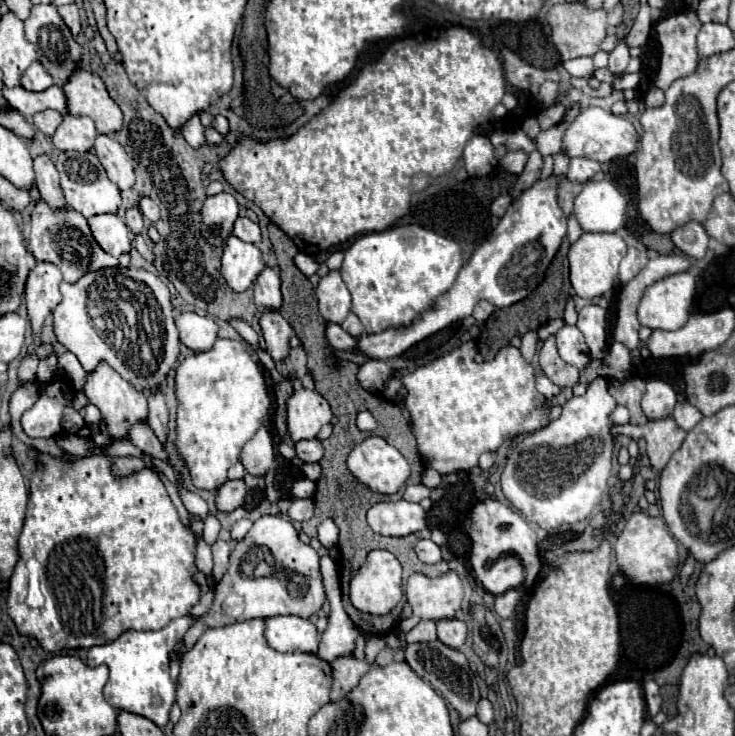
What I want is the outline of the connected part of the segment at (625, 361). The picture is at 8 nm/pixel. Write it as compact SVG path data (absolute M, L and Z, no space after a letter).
M613 342L609 354L603 358L603 362L597 368L599 376L613 376L613 378L625 378L631 370L631 354L625 344Z

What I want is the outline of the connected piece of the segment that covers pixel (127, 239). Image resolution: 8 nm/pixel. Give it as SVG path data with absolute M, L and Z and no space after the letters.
M95 214L89 218L89 228L97 244L111 256L119 258L131 250L131 232L117 214Z

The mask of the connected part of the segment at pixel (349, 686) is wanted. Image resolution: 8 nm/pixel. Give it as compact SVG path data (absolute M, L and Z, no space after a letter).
M353 656L337 658L331 662L331 666L333 666L333 692L331 692L333 702L347 696L359 684L361 676L369 670L369 664Z

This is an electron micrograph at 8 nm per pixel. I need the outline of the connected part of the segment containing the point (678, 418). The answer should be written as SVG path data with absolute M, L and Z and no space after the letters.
M681 402L681 404L677 404L675 410L673 410L673 420L675 420L677 426L683 428L683 430L691 430L701 418L703 418L703 414L701 414L695 406L691 406L689 402Z

